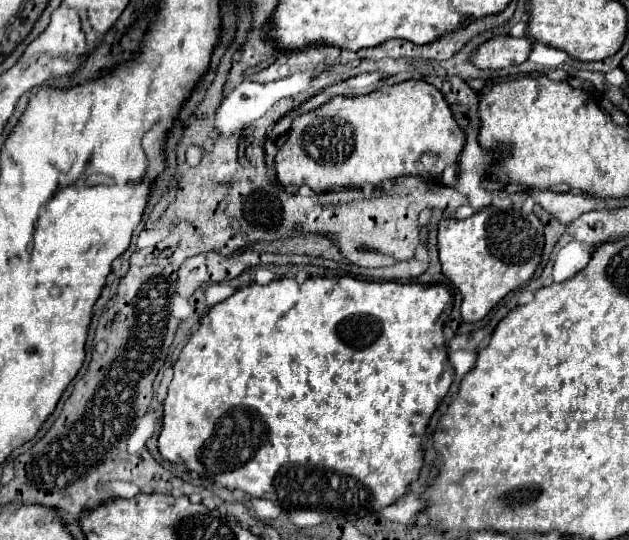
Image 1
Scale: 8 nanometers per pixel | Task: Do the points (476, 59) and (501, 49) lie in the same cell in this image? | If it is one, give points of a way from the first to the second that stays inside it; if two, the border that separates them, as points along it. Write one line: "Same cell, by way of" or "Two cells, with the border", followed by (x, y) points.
Same cell, by way of (494, 43)

